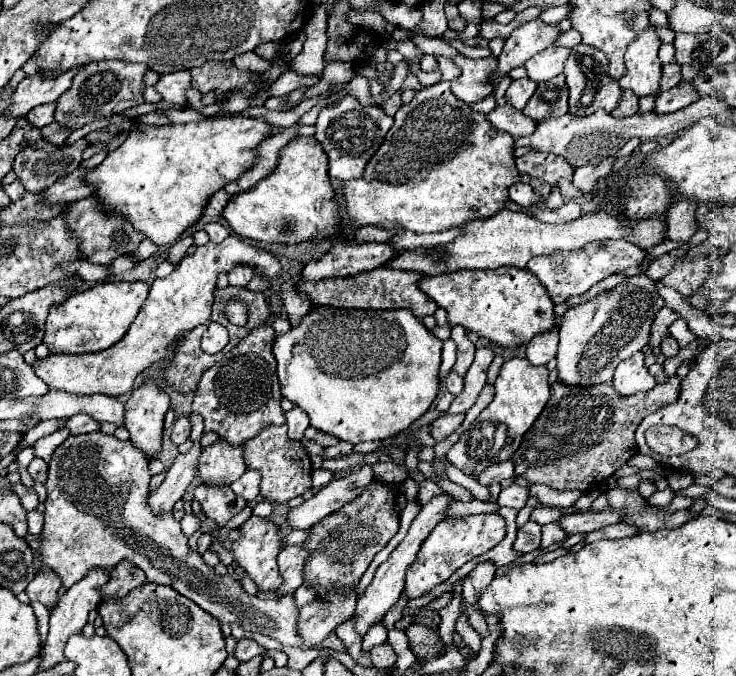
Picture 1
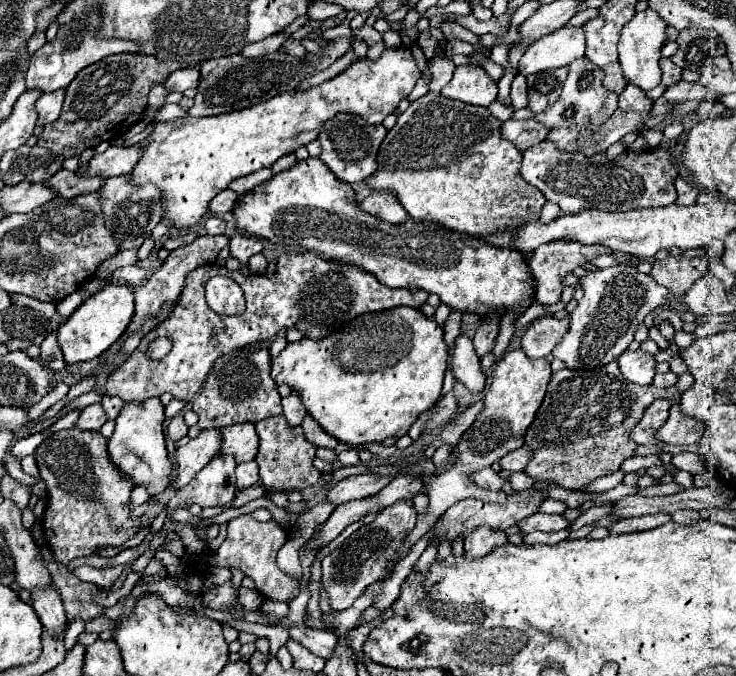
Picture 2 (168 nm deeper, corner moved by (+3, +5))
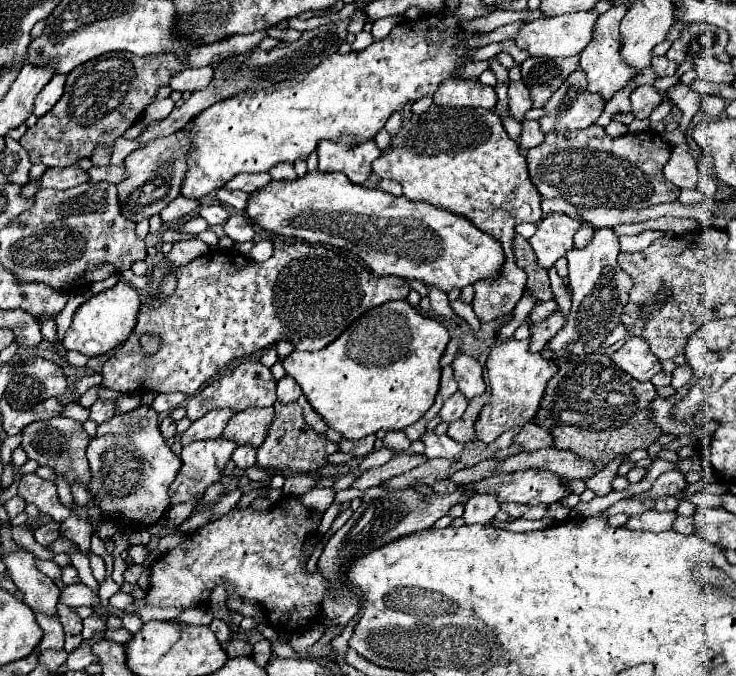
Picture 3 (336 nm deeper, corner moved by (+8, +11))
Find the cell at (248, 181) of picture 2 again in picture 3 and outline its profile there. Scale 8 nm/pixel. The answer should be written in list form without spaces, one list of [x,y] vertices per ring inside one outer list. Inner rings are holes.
[[[261,172],[261,174],[237,174],[235,178],[229,180],[229,184],[225,184],[225,188],[229,190],[245,190],[245,192],[255,192],[259,188],[265,188],[271,182],[271,174],[269,172]]]

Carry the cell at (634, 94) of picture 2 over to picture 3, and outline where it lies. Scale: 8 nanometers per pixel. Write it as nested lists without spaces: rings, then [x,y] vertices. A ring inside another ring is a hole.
[[[639,86],[631,92],[631,112],[635,118],[649,118],[653,108],[663,102],[663,94],[655,86]]]

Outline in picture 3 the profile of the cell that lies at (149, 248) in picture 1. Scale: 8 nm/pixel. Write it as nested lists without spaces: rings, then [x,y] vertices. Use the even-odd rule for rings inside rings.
[[[179,196],[177,200],[173,200],[173,204],[169,204],[169,208],[165,208],[165,210],[161,212],[161,220],[163,220],[163,222],[173,222],[173,220],[185,218],[185,216],[193,214],[193,212],[199,208],[199,204],[201,204],[199,200]]]

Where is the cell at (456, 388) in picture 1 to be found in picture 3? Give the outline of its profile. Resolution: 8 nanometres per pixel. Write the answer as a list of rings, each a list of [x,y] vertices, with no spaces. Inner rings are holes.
[[[455,392],[451,398],[445,400],[443,408],[439,410],[439,418],[443,422],[455,422],[455,420],[459,420],[463,416],[465,408],[467,408],[465,396],[461,396],[461,392]]]

